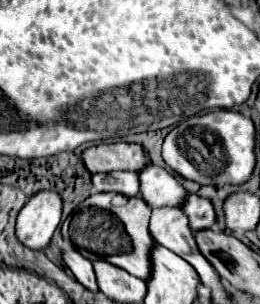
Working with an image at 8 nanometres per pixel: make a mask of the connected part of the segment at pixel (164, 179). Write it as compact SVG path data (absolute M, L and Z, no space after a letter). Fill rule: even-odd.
M153 162L139 170L139 192L149 206L181 206L181 198L187 194L175 176Z

